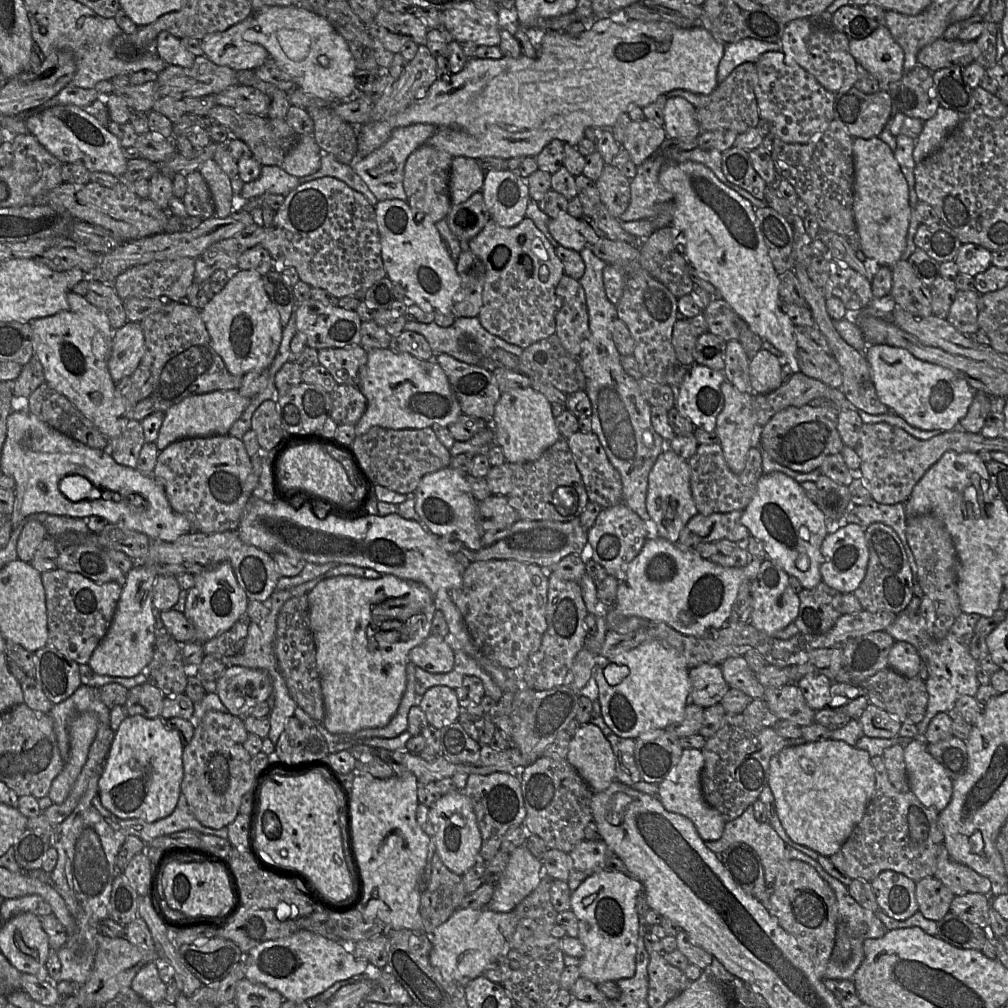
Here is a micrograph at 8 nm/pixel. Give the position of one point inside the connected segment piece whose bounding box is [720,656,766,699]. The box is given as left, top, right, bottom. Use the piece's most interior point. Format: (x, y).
(736, 672)

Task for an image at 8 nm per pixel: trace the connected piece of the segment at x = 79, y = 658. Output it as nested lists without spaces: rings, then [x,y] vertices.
[[[59,568],[41,575],[46,595],[47,645],[79,665],[88,664],[110,627],[123,587],[116,582],[98,584],[81,574]]]

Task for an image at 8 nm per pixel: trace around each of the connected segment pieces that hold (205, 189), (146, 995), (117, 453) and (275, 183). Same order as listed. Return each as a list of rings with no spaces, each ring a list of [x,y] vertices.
[[[199,170],[188,172],[186,180],[186,193],[181,200],[184,203],[188,216],[201,219],[215,216],[210,189]]]
[[[151,961],[143,966],[131,983],[131,989],[147,1003],[165,1001],[167,986],[159,977],[158,963]]]
[[[128,420],[124,432],[108,444],[108,450],[118,464],[135,469],[144,443],[141,422]]]
[[[264,165],[260,176],[251,182],[244,183],[239,195],[239,201],[250,201],[263,194],[281,194],[289,192],[302,184],[299,177],[288,174],[281,166]]]

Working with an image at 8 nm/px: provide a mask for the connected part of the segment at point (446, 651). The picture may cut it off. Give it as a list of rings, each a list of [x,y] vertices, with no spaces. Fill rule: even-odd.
[[[430,634],[410,650],[409,661],[432,674],[448,673],[454,667],[454,648],[444,637]]]

